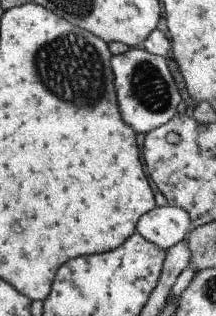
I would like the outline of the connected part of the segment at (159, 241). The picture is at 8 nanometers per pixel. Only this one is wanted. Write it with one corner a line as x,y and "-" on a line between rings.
165,205
154,207
137,220
135,231
144,240
169,249
186,238
190,231
188,213
180,207

